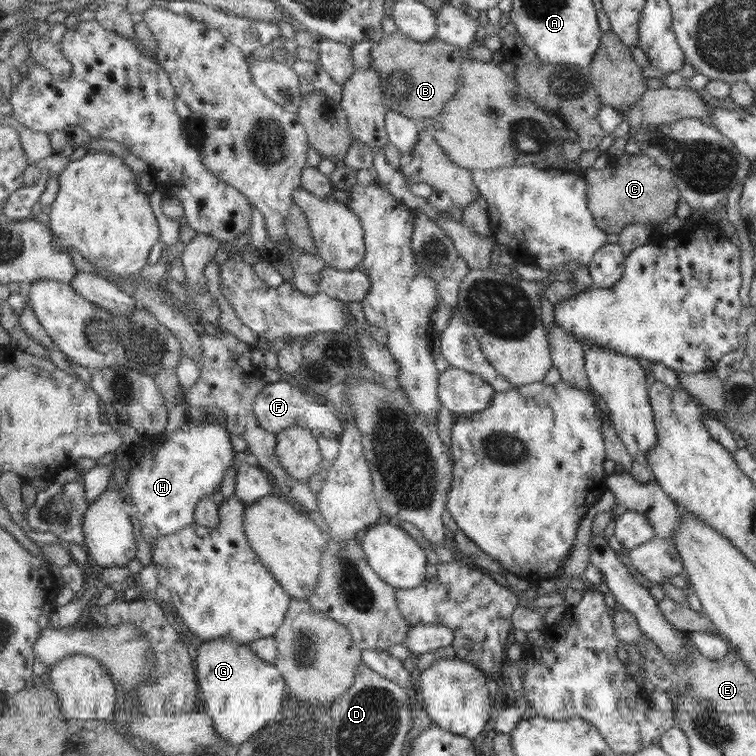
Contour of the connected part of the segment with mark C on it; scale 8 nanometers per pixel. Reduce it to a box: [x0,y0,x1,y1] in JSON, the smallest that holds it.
[584,152,680,234]

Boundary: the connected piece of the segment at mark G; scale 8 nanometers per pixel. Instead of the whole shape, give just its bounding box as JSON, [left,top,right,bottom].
[197,640,289,750]

